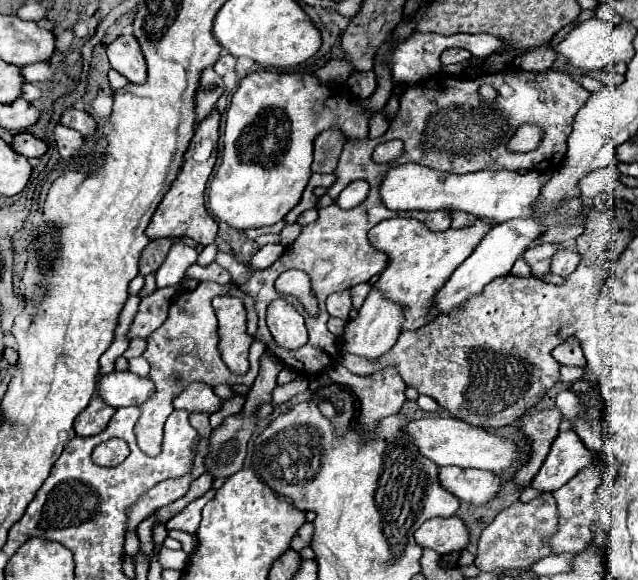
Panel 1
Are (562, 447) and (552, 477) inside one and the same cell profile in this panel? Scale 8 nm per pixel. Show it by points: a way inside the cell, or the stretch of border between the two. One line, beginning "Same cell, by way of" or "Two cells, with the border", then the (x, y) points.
Same cell, by way of (571, 447), (557, 479)

